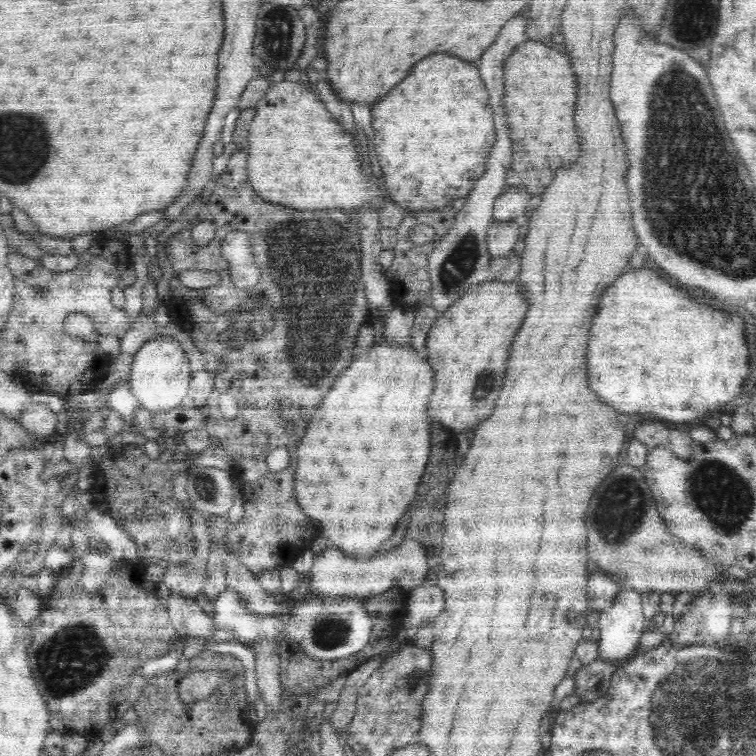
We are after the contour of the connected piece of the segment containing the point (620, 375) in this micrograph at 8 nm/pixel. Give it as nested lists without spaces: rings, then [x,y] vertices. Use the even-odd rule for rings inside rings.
[[[647,267],[622,274],[606,290],[606,294],[602,294],[602,306],[598,306],[598,314],[590,330],[590,388],[618,412],[652,412],[658,418],[664,418],[664,422],[694,421],[728,409],[742,391],[744,380],[750,376],[750,350],[743,325],[741,315],[718,310],[712,302],[694,300],[688,292],[674,288]]]

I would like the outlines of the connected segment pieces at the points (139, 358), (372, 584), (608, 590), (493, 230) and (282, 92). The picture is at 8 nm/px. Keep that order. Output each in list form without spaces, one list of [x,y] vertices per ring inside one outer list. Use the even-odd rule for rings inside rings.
[[[167,335],[154,337],[147,340],[134,355],[131,364],[131,373],[128,380],[132,393],[138,399],[140,406],[151,411],[169,411],[182,404],[182,398],[188,394],[188,384],[190,383],[190,362],[186,357],[183,346],[175,339]]]
[[[406,540],[398,548],[389,552],[380,552],[370,560],[352,558],[342,553],[340,549],[329,545],[322,554],[314,557],[307,581],[310,582],[312,593],[320,597],[344,595],[345,597],[368,598],[382,594],[393,587],[400,587],[409,592],[426,586],[426,576],[430,568],[426,560],[428,560],[426,550],[416,540]]]
[[[596,571],[589,576],[587,582],[588,607],[594,608],[594,614],[610,608],[623,588],[610,575]]]
[[[494,221],[488,227],[487,247],[492,258],[505,257],[509,255],[516,242],[521,240],[520,225],[514,221]]]
[[[292,81],[271,82],[266,94],[256,102],[256,114],[250,123],[247,148],[247,174],[256,194],[268,203],[292,207],[296,210],[312,208],[348,208],[349,213],[360,207],[381,210],[390,204],[389,192],[376,186],[374,178],[362,172],[354,138],[344,134],[344,128],[330,116],[324,102],[312,84]]]

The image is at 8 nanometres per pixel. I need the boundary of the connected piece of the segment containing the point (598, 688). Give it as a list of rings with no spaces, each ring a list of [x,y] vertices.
[[[601,658],[596,659],[592,664],[582,664],[577,671],[572,672],[575,682],[574,694],[586,702],[602,698],[608,692],[612,675],[618,667],[620,664],[610,664]]]

